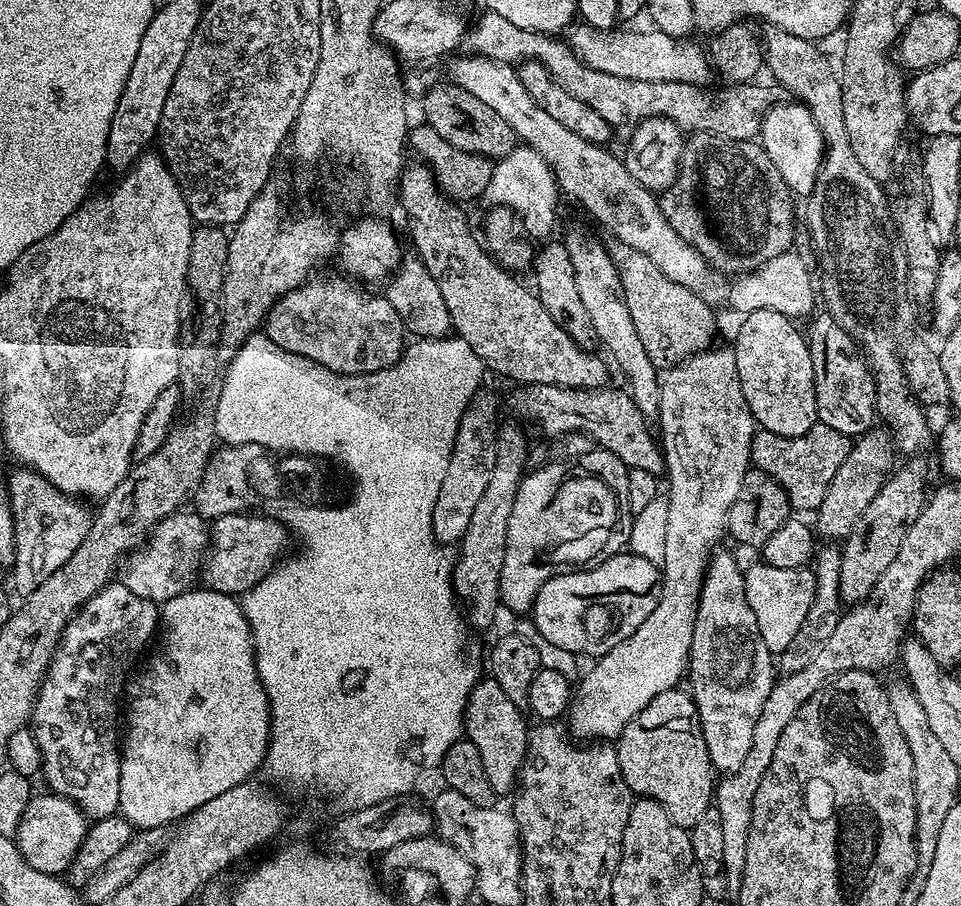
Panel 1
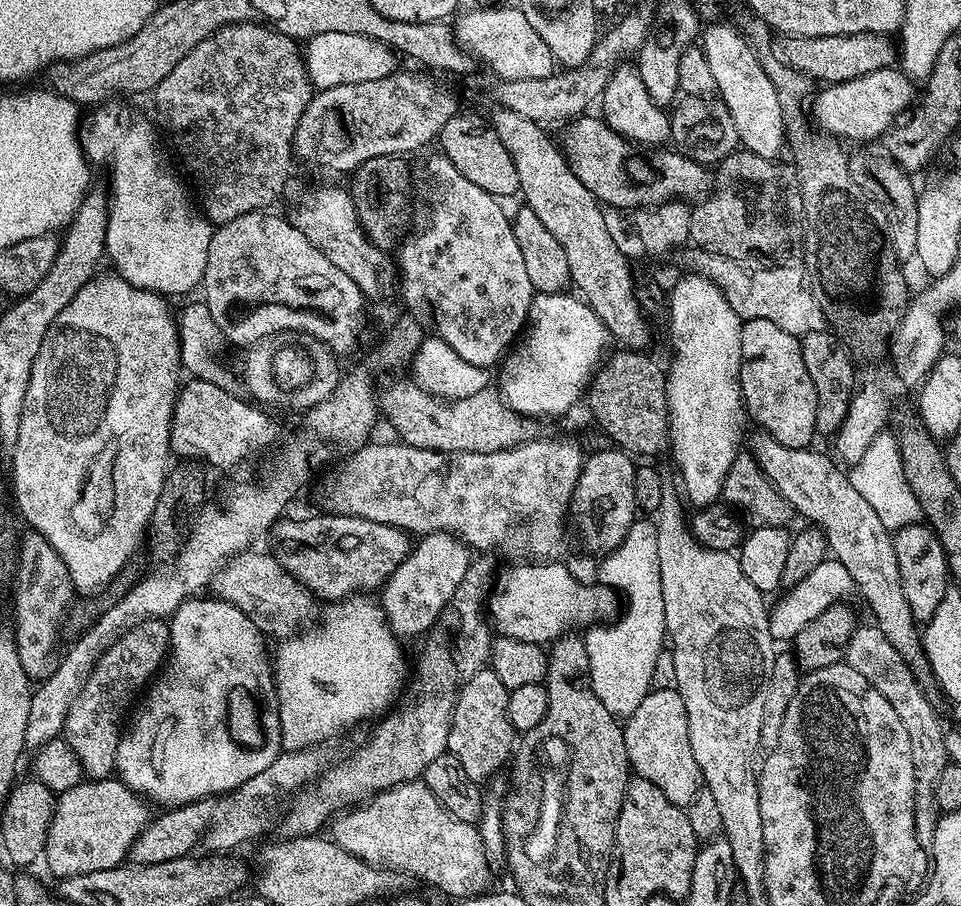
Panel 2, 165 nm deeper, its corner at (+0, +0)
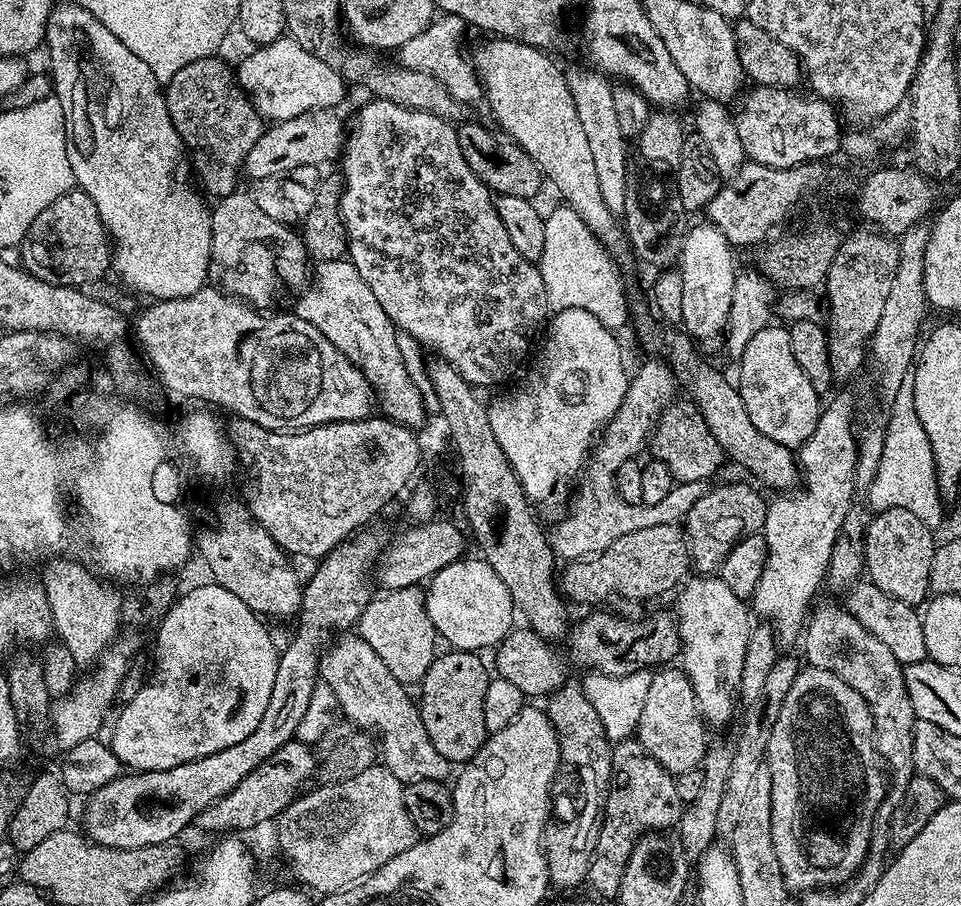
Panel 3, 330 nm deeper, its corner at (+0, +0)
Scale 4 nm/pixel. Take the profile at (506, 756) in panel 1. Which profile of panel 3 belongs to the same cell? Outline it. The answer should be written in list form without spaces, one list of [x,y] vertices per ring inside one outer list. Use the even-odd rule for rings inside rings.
[[[447,651],[437,655],[420,681],[418,707],[421,722],[425,724],[426,733],[438,753],[452,766],[463,766],[474,758],[474,754],[478,754],[490,735],[484,721],[490,668],[479,660],[481,657],[477,653]]]

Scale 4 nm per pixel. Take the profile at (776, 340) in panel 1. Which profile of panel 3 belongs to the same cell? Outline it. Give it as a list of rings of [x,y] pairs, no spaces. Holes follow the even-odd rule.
[[[772,322],[758,330],[750,342],[746,343],[738,363],[740,397],[742,402],[746,402],[746,414],[750,422],[754,422],[754,426],[758,426],[766,438],[778,442],[778,446],[799,450],[810,438],[810,434],[814,434],[814,426],[818,426],[822,396],[814,390],[814,386],[810,386],[810,378],[806,378],[802,366],[798,366],[794,350],[790,350],[787,327],[779,328],[776,322]]]

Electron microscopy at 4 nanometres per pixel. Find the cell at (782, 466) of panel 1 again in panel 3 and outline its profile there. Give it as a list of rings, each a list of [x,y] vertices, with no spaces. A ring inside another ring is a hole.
[[[724,484],[721,488],[712,488],[689,510],[686,517],[686,543],[690,549],[691,567],[696,567],[697,573],[715,573],[733,544],[747,536],[763,533],[768,500],[760,497],[751,488],[753,485],[748,484]]]

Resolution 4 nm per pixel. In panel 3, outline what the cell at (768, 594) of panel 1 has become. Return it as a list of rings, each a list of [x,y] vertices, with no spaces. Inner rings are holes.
[[[867,578],[857,579],[847,592],[848,597],[842,600],[843,607],[847,608],[852,616],[856,616],[858,622],[862,622],[862,626],[866,626],[866,630],[870,630],[874,638],[878,638],[878,642],[883,642],[888,647],[890,654],[894,654],[900,665],[917,664],[929,659],[922,616],[913,605],[886,594],[886,590],[878,590],[878,586],[874,586]]]

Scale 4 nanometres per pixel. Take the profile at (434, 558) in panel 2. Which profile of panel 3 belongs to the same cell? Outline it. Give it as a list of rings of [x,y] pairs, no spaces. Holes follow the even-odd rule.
[[[419,587],[399,588],[397,592],[377,595],[360,616],[358,633],[374,648],[394,678],[405,686],[419,685],[426,670],[438,655],[438,637],[428,617],[426,596]]]

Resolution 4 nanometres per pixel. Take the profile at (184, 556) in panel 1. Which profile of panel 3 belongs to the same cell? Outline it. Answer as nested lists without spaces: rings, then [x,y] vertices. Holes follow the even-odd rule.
[[[346,632],[339,635],[321,653],[319,677],[323,683],[331,686],[337,707],[350,724],[366,732],[373,732],[372,730],[378,729],[382,733],[382,746],[380,742],[381,761],[401,783],[409,784],[424,780],[441,781],[448,778],[446,776],[452,770],[452,766],[448,763],[448,760],[442,758],[430,741],[425,724],[421,722],[417,703],[413,699],[410,700],[407,687],[394,678],[390,668],[386,666],[382,658],[379,658],[378,654],[375,653],[374,648],[359,633]]]

